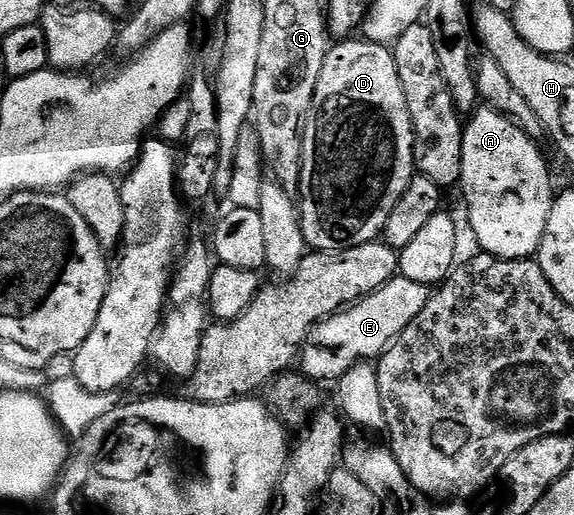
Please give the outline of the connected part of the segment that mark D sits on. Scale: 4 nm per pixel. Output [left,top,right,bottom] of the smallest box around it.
[299,40,415,251]

